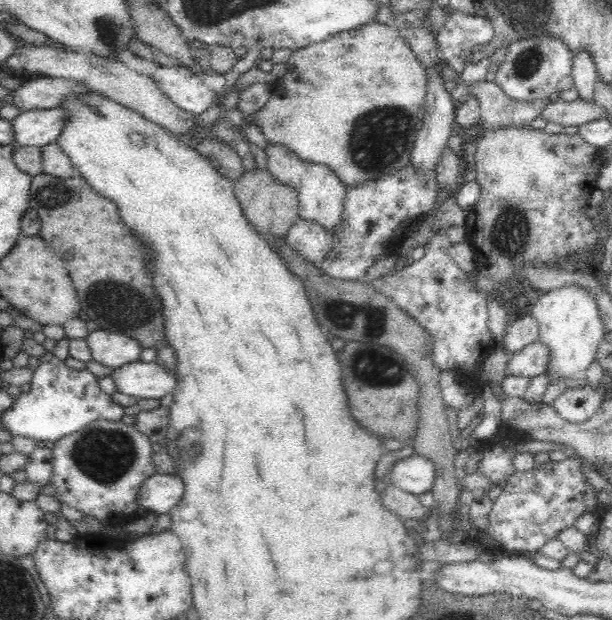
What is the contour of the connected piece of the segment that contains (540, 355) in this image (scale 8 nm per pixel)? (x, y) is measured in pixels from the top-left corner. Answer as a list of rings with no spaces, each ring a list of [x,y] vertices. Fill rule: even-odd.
[[[537,340],[510,356],[505,376],[539,376],[545,374],[549,362],[551,362],[550,349]]]

